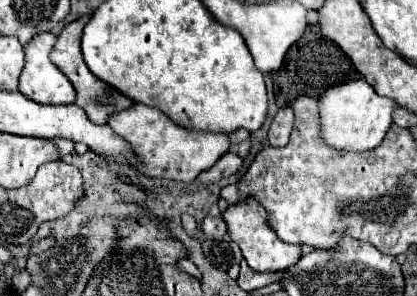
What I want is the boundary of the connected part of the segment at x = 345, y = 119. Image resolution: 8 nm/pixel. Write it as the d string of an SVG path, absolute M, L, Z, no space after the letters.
M365 79L357 81L345 81L341 85L329 87L319 95L319 125L321 125L321 137L339 151L369 151L375 149L387 129L391 127L391 115L397 107L393 99L381 97L373 91L373 87Z

